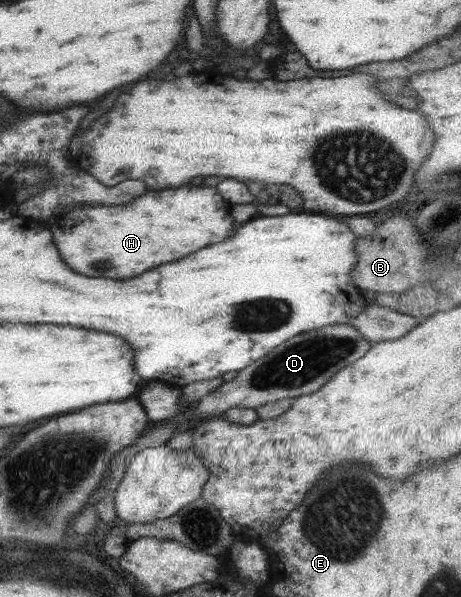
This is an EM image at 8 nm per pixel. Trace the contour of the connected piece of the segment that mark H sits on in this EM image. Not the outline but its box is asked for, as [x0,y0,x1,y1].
[49,186,233,280]

